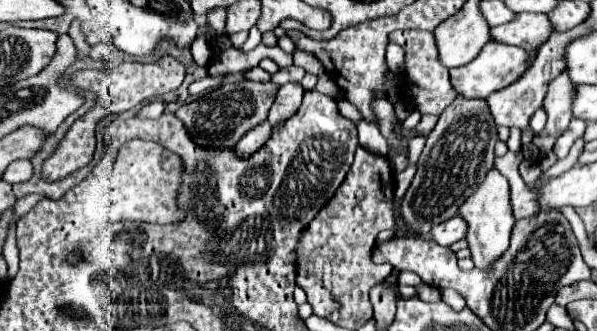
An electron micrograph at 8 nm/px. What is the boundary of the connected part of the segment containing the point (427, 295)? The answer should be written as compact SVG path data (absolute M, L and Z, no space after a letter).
M418 286L418 298L424 302L440 302L440 290L430 286Z

